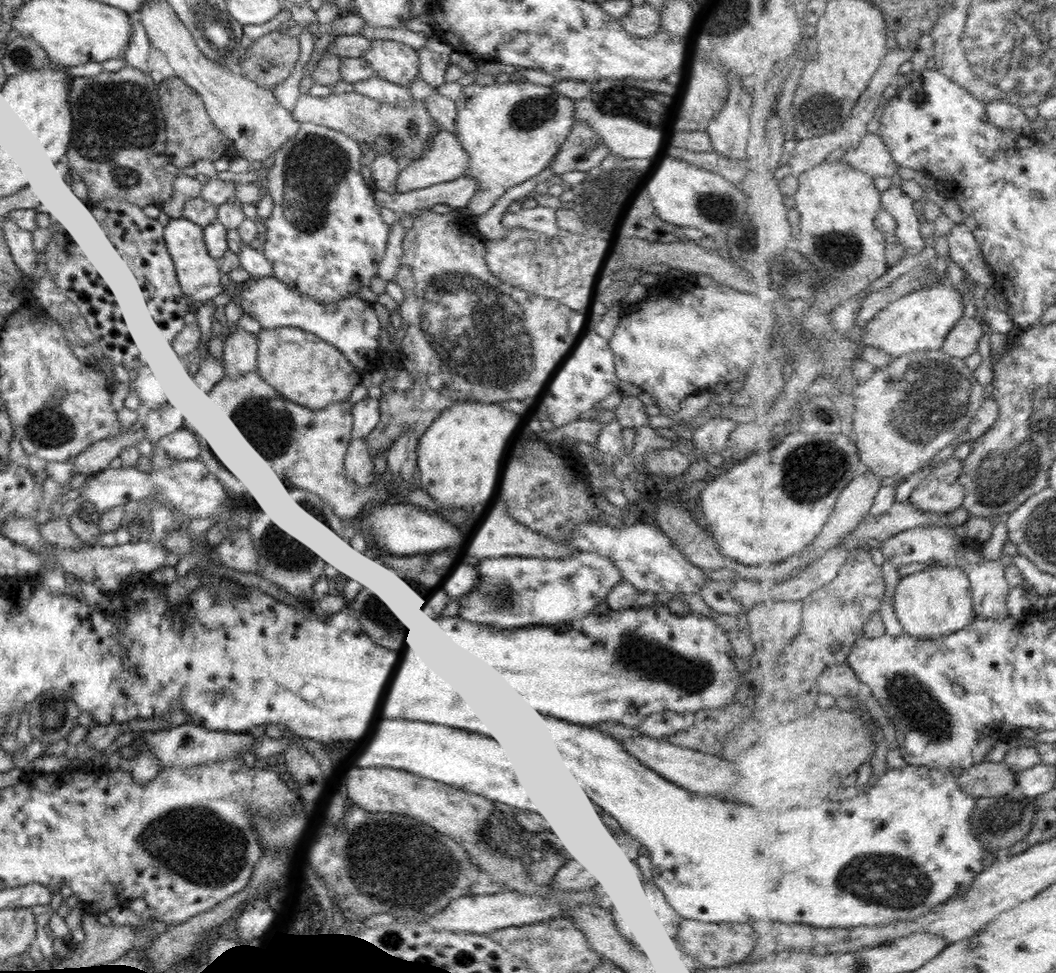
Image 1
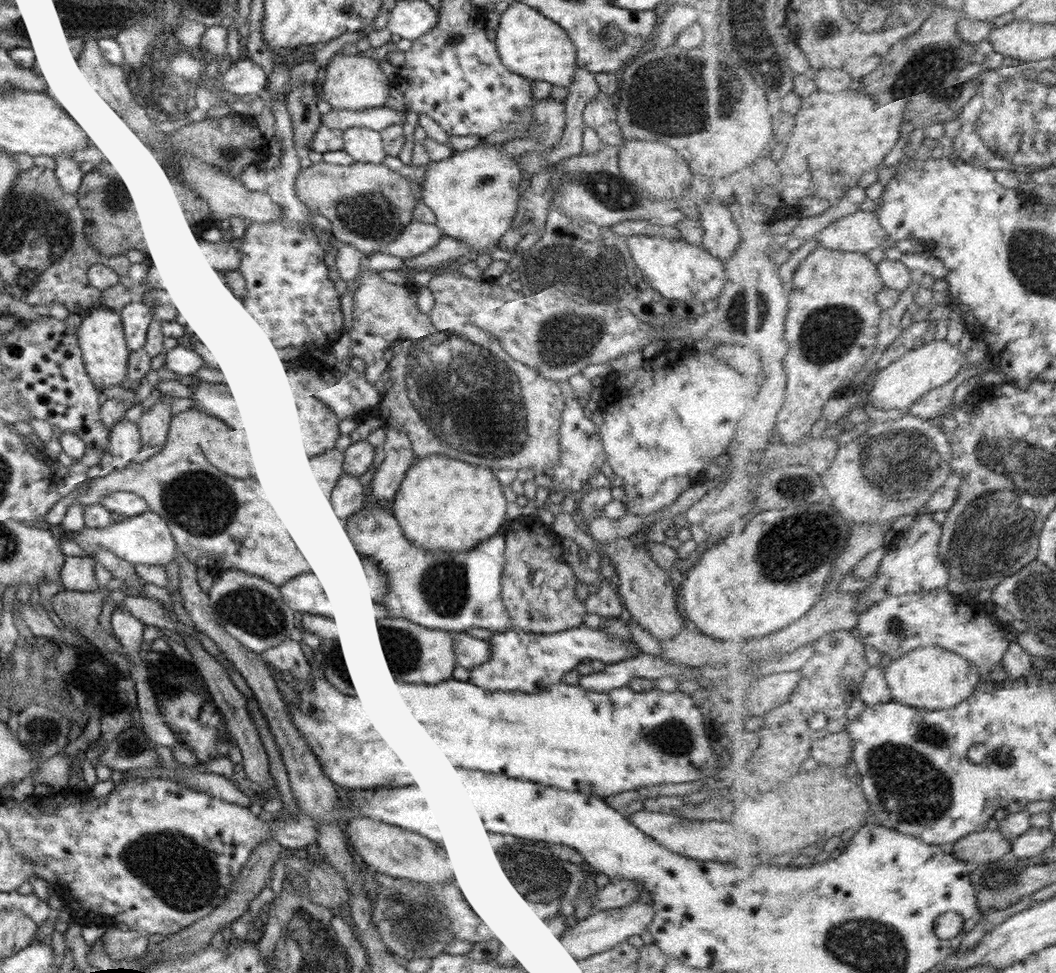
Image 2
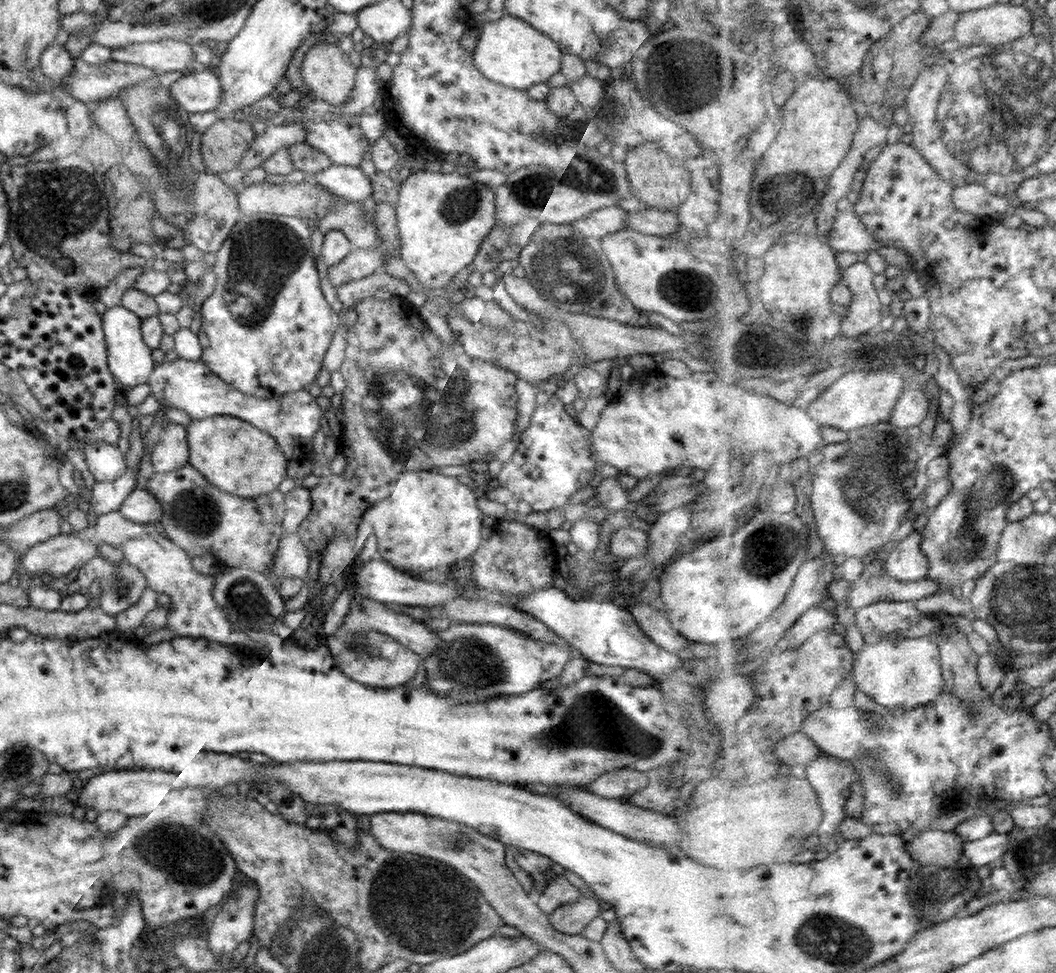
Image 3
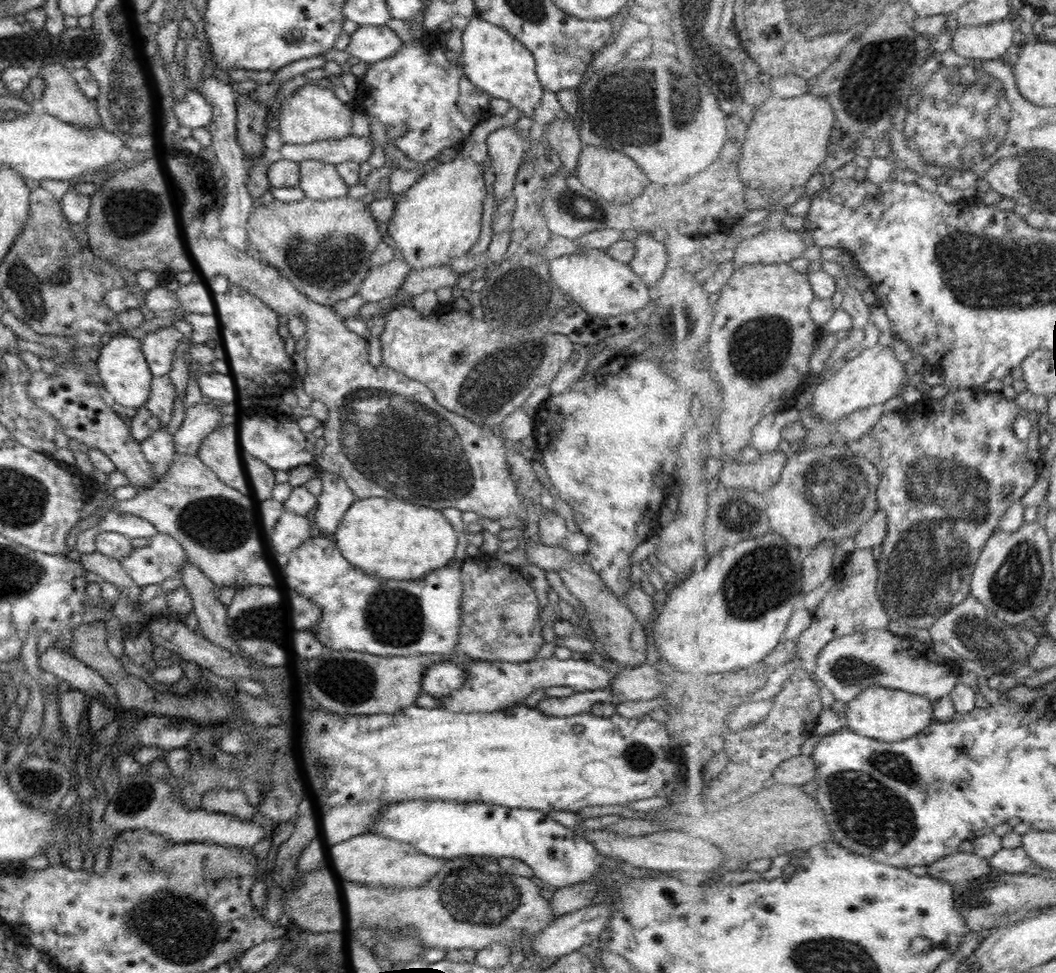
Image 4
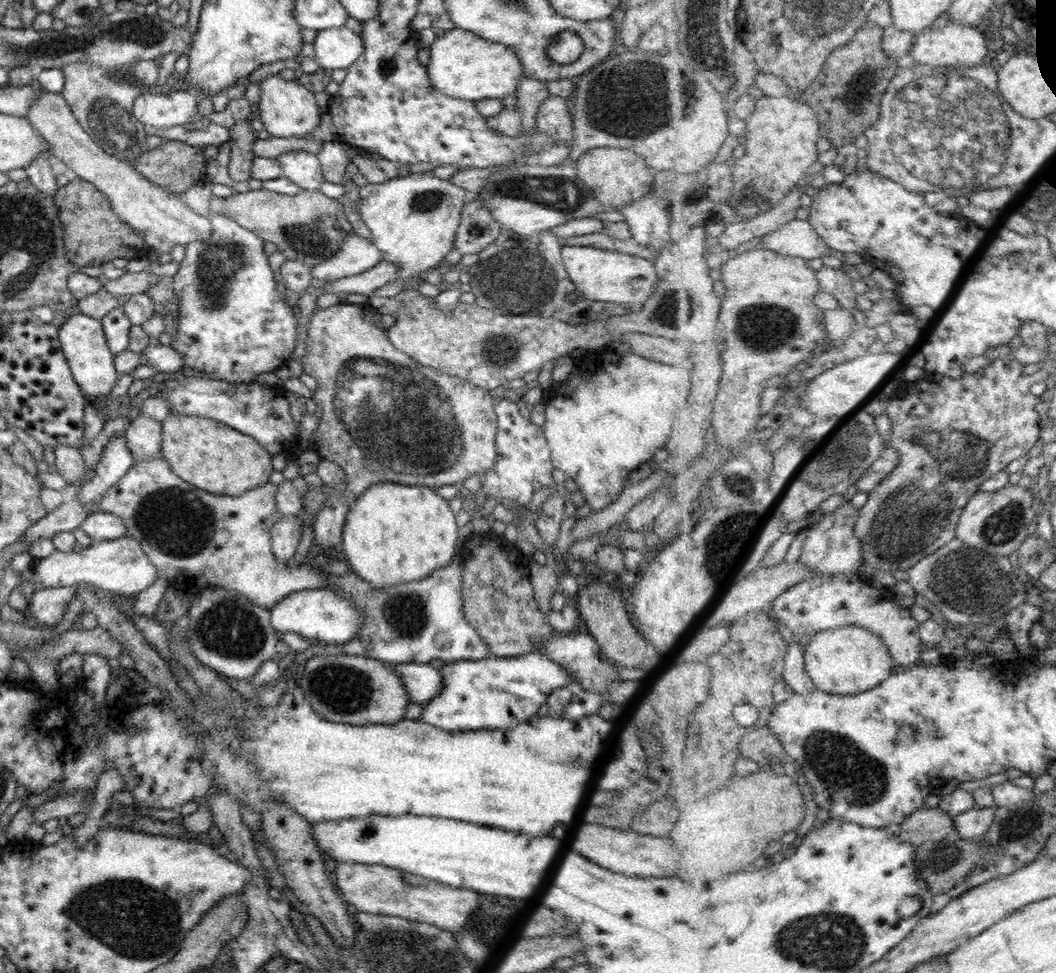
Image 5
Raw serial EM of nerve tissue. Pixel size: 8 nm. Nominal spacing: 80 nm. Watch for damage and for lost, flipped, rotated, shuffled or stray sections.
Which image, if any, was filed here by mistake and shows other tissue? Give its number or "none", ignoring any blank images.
none

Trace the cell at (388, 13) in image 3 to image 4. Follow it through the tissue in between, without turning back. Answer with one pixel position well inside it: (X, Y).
(370, 44)

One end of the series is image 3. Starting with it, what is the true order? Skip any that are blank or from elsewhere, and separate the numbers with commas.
3, 1, 5, 2, 4

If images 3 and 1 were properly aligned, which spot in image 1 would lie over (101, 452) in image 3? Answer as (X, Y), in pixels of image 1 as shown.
(151, 383)

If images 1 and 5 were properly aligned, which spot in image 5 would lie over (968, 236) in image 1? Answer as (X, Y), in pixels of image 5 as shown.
(910, 317)

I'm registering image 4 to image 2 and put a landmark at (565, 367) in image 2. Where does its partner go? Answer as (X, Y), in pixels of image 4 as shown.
(500, 406)

